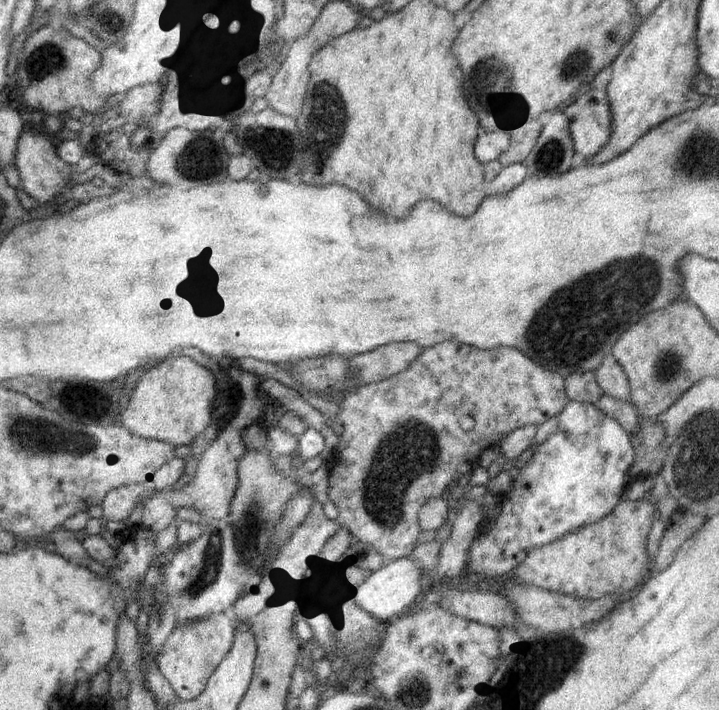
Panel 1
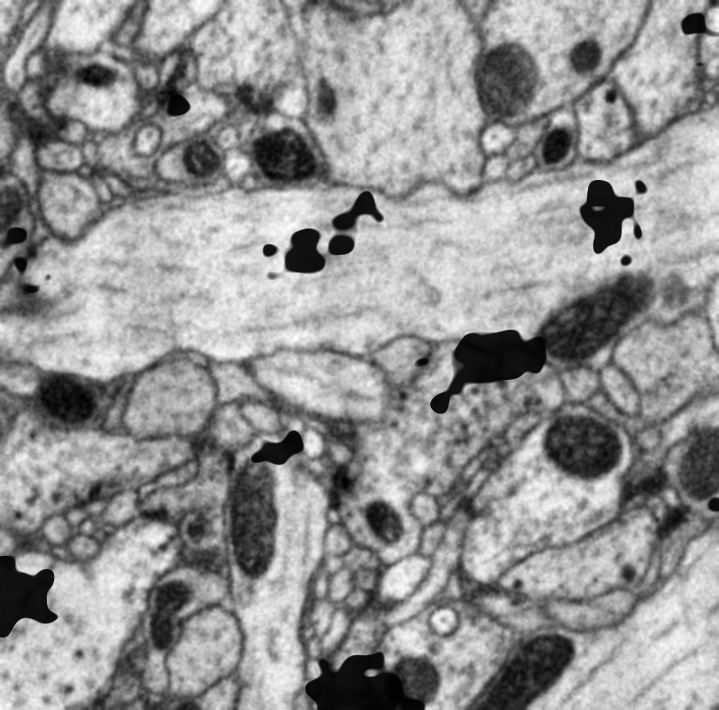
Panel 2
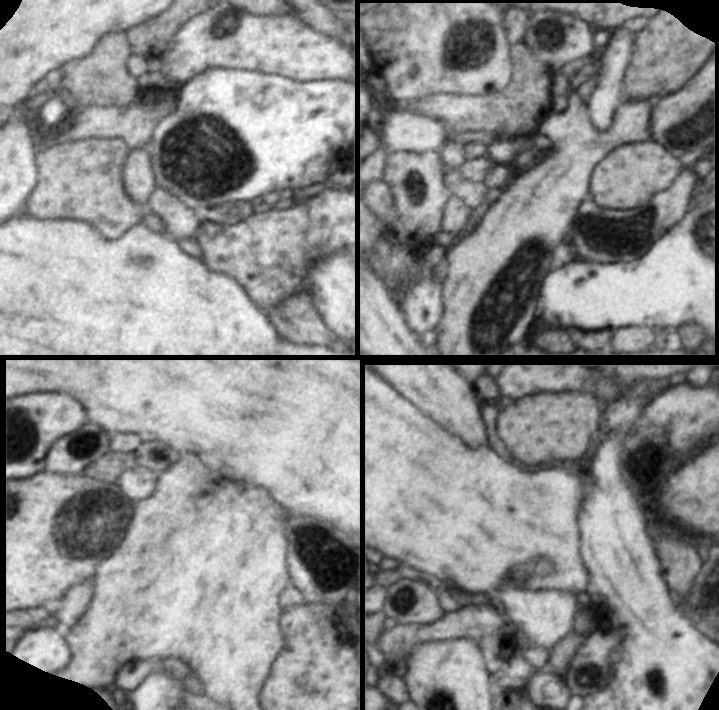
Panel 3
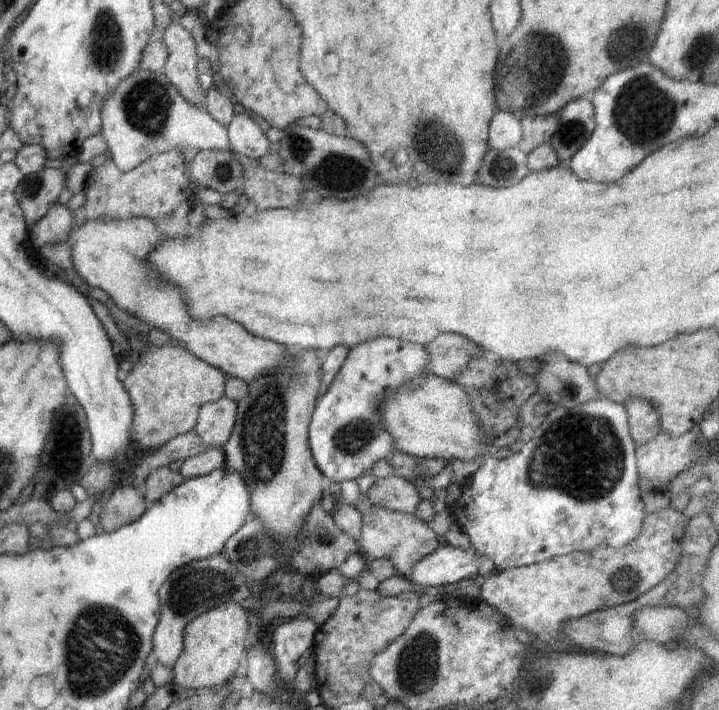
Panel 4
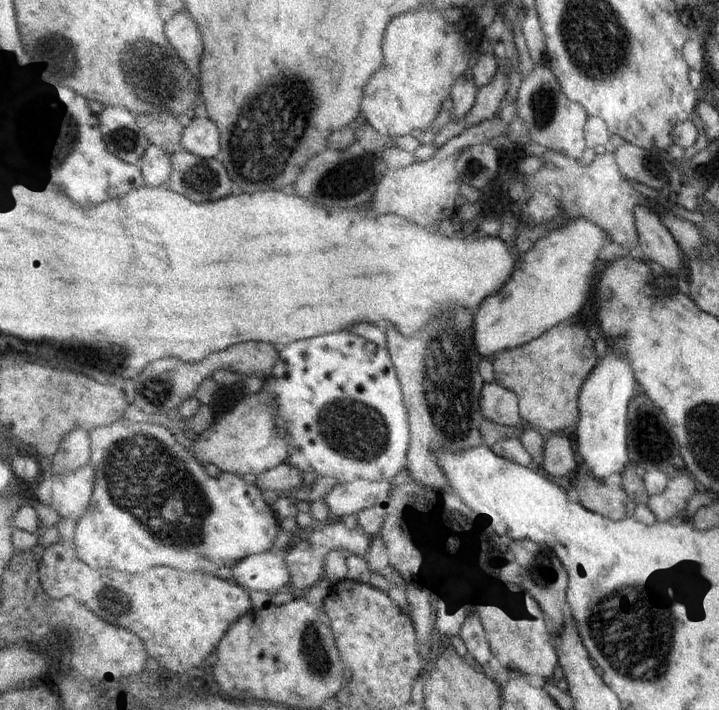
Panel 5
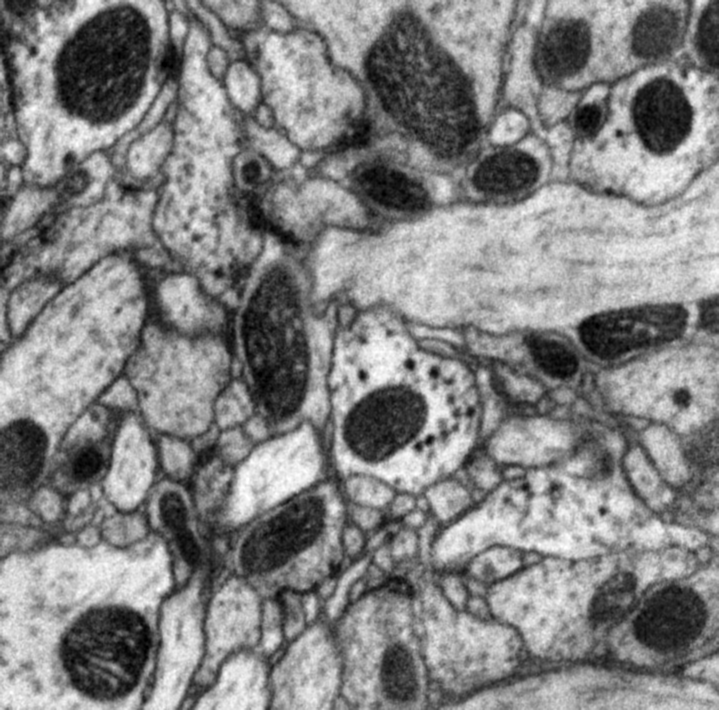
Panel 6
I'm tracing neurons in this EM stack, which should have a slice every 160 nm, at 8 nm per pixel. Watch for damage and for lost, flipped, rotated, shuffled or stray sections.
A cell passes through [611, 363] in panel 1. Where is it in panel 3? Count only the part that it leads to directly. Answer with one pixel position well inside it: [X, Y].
[139, 182]

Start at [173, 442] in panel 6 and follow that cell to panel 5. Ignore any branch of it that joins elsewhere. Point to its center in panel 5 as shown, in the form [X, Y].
[558, 461]

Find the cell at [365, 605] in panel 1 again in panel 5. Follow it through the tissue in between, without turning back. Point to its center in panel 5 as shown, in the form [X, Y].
[267, 573]

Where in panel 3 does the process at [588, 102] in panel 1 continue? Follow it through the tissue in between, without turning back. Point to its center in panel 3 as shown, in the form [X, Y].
[16, 433]

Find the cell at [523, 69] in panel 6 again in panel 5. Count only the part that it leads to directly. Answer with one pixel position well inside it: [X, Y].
[182, 32]

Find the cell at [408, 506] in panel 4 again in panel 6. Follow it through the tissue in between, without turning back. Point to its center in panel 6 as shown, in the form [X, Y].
[365, 492]

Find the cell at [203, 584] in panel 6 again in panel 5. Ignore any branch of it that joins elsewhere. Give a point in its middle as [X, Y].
[598, 709]

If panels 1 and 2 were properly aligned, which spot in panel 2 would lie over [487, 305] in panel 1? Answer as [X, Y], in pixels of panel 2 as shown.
[484, 298]

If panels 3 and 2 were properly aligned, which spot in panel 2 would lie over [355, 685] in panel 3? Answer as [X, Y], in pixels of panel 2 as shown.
[209, 61]

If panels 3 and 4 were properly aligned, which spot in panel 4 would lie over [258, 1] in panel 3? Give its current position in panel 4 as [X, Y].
[610, 609]

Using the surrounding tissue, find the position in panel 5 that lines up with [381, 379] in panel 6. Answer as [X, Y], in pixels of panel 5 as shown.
[339, 380]

